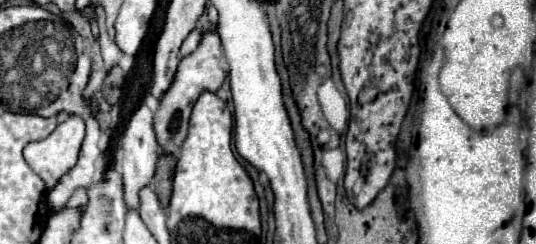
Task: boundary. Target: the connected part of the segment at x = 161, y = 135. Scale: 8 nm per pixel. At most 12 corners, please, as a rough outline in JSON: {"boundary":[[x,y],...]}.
{"boundary":[[216,30],[180,60],[160,98],[154,130],[162,152],[178,152],[202,90],[226,80]]}

